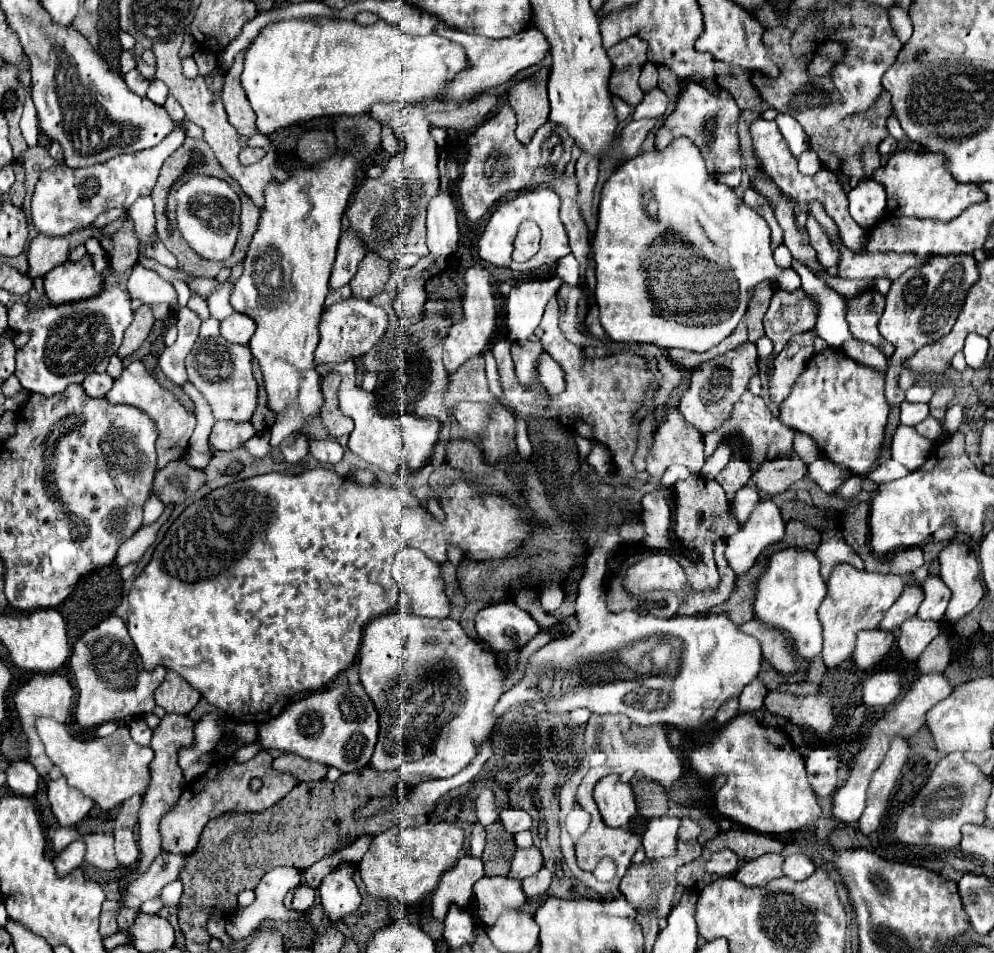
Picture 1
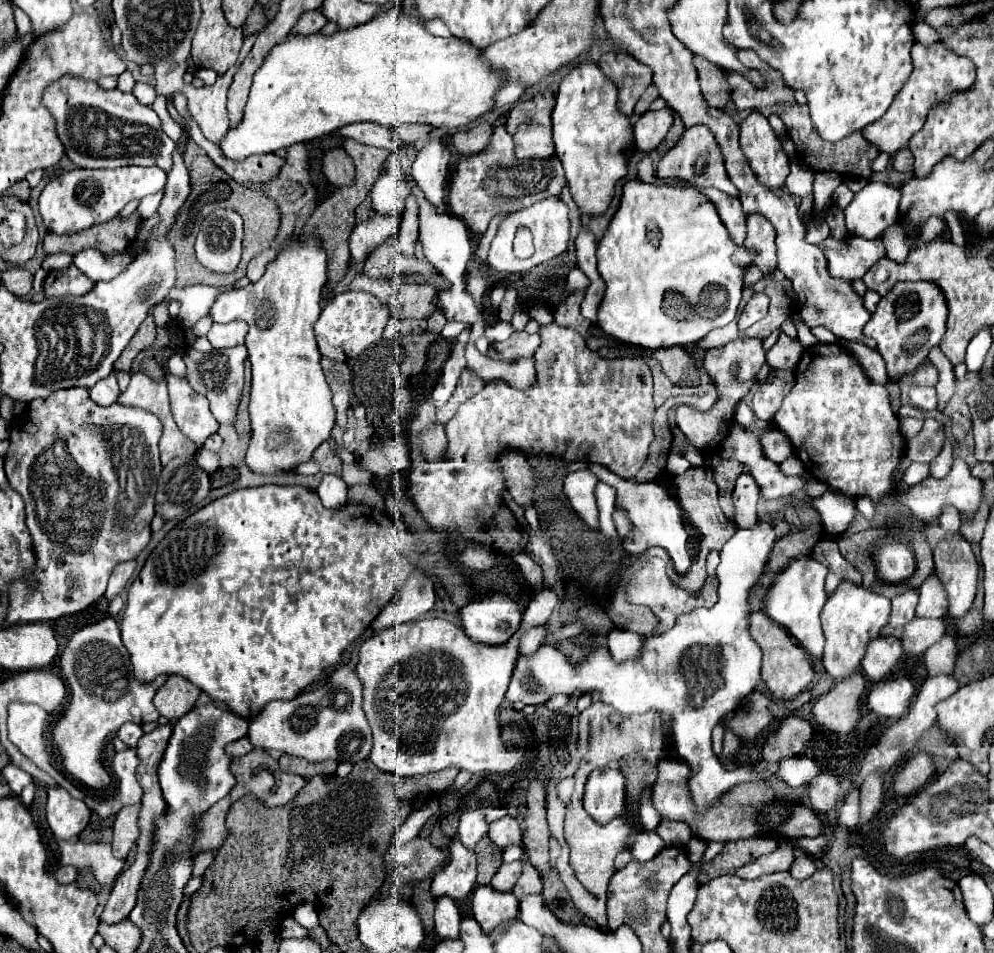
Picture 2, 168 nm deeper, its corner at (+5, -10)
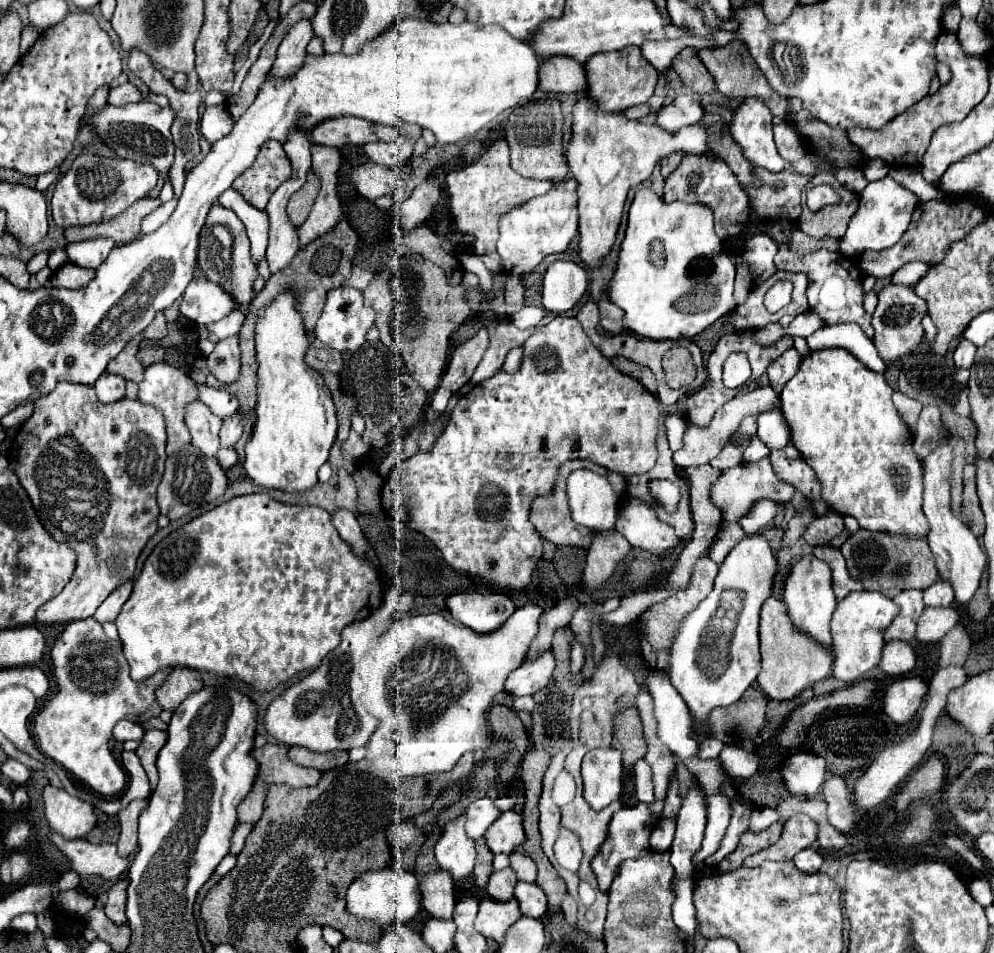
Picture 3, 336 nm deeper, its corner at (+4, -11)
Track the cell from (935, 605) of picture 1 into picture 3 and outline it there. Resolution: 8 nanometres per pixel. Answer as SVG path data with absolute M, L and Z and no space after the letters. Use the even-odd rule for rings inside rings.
M938 579L932 587L924 589L924 603L928 607L950 607L954 603L954 589L948 581Z

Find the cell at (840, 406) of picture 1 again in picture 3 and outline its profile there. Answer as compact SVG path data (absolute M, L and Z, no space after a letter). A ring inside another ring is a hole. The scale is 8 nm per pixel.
M822 349L810 351L802 359L798 373L782 389L780 401L792 441L802 453L802 459L814 469L822 485L822 499L832 511L858 519L858 525L868 531L922 539L930 531L928 519L922 513L924 467L914 453L912 431L898 415L890 395L892 389L884 381L884 375L866 369L844 349Z

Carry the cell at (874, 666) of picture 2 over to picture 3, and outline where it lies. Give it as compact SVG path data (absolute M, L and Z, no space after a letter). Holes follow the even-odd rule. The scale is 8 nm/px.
M890 641L884 645L880 669L886 675L894 675L894 677L904 675L904 673L912 671L914 665L916 665L916 655L914 655L914 649L910 647L910 643Z

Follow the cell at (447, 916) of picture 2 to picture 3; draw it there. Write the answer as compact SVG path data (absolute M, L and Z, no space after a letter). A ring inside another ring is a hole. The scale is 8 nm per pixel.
M432 871L426 873L418 883L420 905L438 919L452 919L452 911L456 905L454 897L454 879L448 871Z

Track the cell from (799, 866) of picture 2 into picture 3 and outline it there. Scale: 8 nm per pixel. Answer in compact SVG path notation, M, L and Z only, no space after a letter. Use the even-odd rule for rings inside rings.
M814 847L802 849L800 853L794 855L794 863L796 863L796 867L798 867L802 873L816 873L816 871L820 869L822 861L824 861L822 853L816 851Z

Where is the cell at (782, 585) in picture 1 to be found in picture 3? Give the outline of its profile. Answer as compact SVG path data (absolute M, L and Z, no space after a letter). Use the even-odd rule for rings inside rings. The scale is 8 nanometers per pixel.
M804 555L790 571L786 585L784 585L784 603L788 607L788 615L796 627L806 631L810 637L814 637L818 643L830 647L832 635L830 635L830 619L836 609L836 597L832 591L832 579L830 579L830 567L822 563L814 555Z

